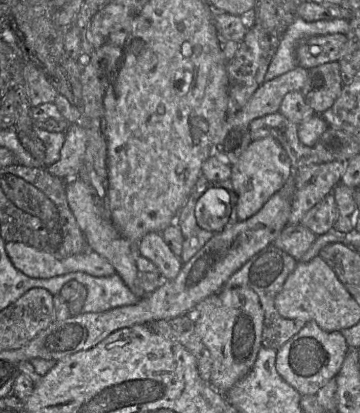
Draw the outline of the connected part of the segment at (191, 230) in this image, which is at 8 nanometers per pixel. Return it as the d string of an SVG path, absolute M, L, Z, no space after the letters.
M200 175L191 194L189 195L187 202L179 211L175 223L181 229L183 235L183 247L180 259L183 264L187 263L192 257L216 234L212 230L207 230L201 228L195 218L195 207L199 198L204 194L204 192L210 187L220 187L228 191L231 199L231 214L225 225L225 227L230 227L238 222L236 214L236 202L237 194L233 189L231 179L217 182L209 183L208 180Z

